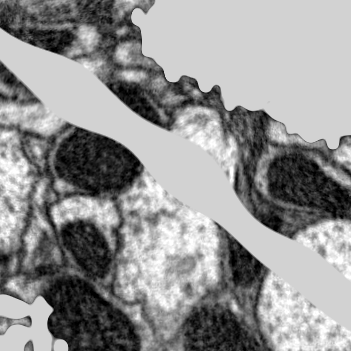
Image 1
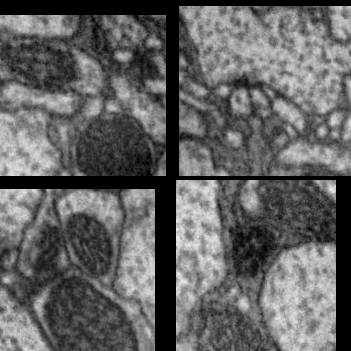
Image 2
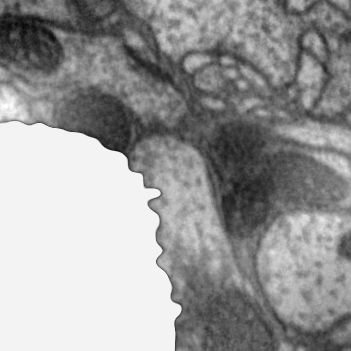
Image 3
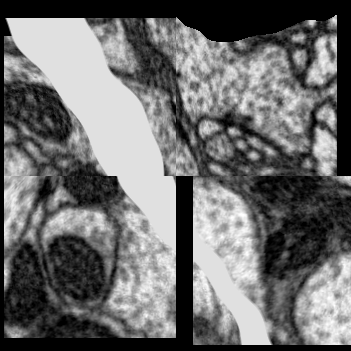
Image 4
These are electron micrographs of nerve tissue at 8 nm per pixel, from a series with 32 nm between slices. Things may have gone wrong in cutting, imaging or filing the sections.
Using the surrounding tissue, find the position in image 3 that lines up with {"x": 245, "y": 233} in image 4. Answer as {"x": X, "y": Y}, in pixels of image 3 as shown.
{"x": 204, "y": 191}

